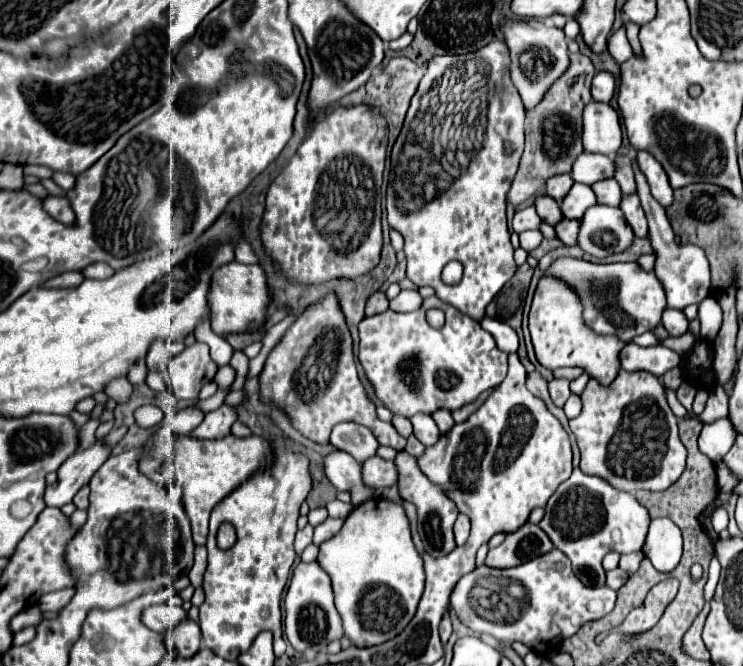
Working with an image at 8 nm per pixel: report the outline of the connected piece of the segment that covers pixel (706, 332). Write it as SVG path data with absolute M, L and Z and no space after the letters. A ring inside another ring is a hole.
M706 297L702 303L700 303L700 323L702 323L702 331L700 335L704 339L714 339L718 335L718 329L722 325L722 309L716 301L716 297Z

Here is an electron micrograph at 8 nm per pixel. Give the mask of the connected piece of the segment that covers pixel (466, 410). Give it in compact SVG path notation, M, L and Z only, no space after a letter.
M486 391L486 393L482 393L476 401L472 401L472 403L468 403L468 405L464 405L464 407L460 407L460 409L456 409L456 411L452 411L452 417L454 417L454 421L456 423L462 423L462 421L466 421L484 401L486 401L486 397L490 395L492 391Z

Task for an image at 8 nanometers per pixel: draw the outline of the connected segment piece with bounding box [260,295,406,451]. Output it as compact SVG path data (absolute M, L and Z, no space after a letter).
M328 295L322 303L316 303L308 307L286 331L282 341L272 349L272 353L266 359L266 365L260 375L260 393L266 401L274 401L278 407L282 407L290 417L294 427L308 439L316 443L328 443L330 431L340 421L354 421L364 427L368 427L380 445L388 445L396 451L402 451L406 445L406 439L396 433L392 423L384 423L376 415L374 403L366 397L366 391L358 379L356 363L352 355L352 337L346 327L344 315L338 307L338 301L334 295Z

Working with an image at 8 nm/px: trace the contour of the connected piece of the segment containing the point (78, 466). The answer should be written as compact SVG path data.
M96 439L88 449L82 449L68 457L58 469L58 481L46 489L44 501L46 505L60 505L72 501L72 497L88 485L92 475L102 467L102 463L110 457L112 447L108 447L102 439Z

